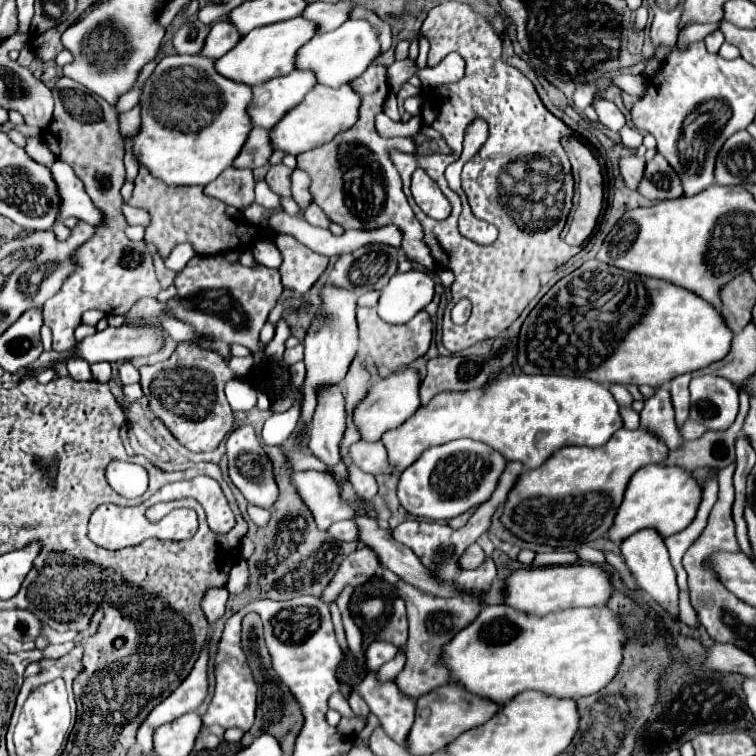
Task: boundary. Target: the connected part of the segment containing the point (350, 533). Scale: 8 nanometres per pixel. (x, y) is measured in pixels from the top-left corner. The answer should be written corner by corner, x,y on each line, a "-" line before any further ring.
338,521
328,529
328,533
340,541
358,541
358,525
354,521

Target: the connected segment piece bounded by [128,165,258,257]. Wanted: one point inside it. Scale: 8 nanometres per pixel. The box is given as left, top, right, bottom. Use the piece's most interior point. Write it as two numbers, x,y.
180,214

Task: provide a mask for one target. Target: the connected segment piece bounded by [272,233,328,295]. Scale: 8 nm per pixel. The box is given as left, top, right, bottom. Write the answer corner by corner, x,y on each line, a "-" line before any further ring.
276,233
272,235
272,241
280,249
284,259
282,267
278,269
284,289
304,295
326,269
328,257
314,253
306,245
300,245
294,237

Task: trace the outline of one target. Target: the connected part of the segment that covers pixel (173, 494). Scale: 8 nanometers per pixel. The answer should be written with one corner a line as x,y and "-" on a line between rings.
194,477
190,481
176,481
164,485
160,491
156,491
148,503
160,503
160,501
172,501
180,497
194,497
200,501
200,505
206,509
208,525
214,533
228,533
234,525
234,513
228,507
228,501
220,489
220,485
212,477

